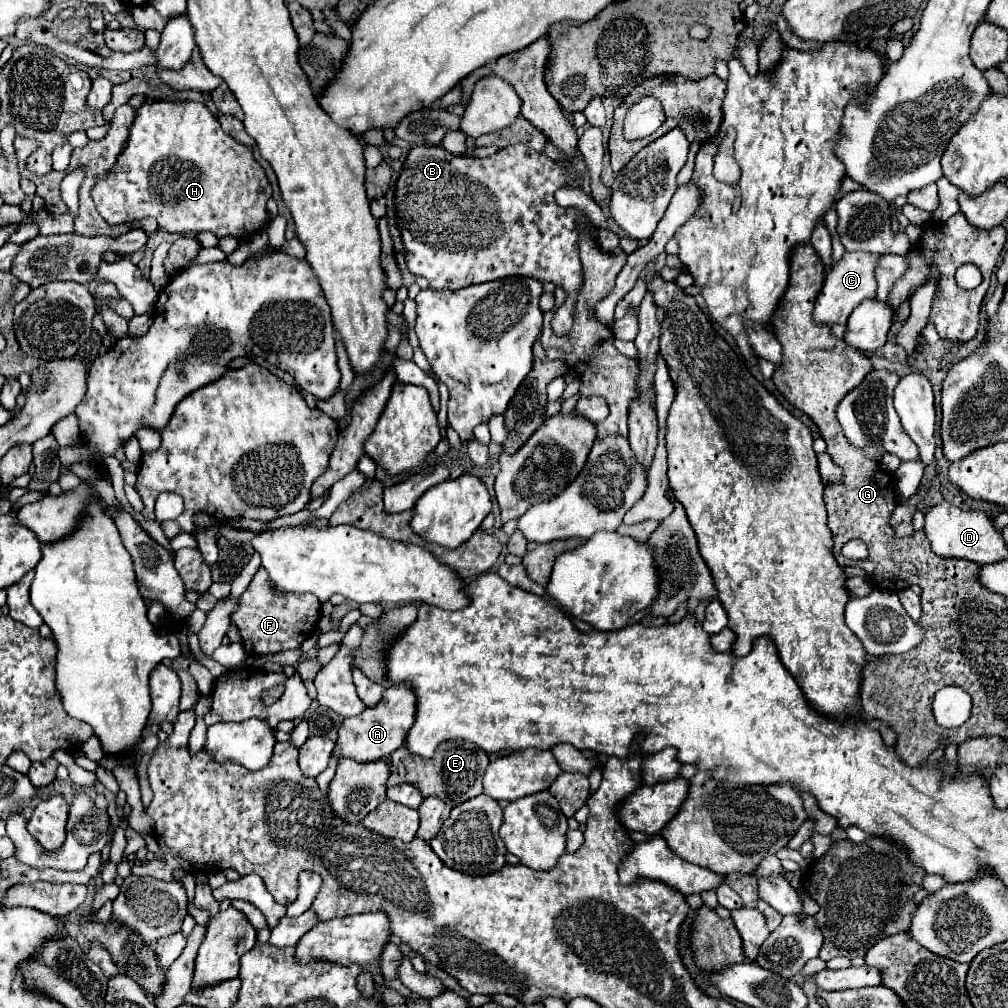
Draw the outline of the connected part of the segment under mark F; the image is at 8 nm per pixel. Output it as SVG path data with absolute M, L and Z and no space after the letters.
M259 568L247 590L241 594L239 610L231 618L241 634L241 642L247 654L277 654L299 648L301 642L313 636L319 612L321 602L315 598L315 594L279 594L267 578L267 570Z

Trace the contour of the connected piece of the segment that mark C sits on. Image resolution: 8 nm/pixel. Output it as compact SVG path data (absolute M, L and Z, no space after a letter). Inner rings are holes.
M845 252L839 262L831 264L831 270L825 276L825 284L815 300L813 320L819 326L833 326L833 324L847 324L849 314L867 298L875 298L877 294L877 282L873 276L873 270L877 266L879 254L869 252Z

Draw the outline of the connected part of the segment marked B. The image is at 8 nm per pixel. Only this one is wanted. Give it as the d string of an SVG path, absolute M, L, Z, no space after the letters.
M515 144L515 146L507 146L503 150L499 150L497 154L493 154L491 158L473 158L473 156L455 156L449 154L445 148L441 146L413 146L407 152L407 158L403 162L403 170L397 178L397 188L395 188L395 216L397 216L397 228L401 230L401 240L403 240L403 254L405 254L405 264L407 270L413 276L423 276L429 280L431 288L441 290L441 288L449 288L449 290L459 290L471 284L481 284L481 282L489 282L489 280L499 280L505 276L531 276L531 278L539 278L541 282L555 282L557 286L565 288L567 302L557 310L551 326L555 330L557 336L565 336L571 330L573 324L573 306L575 306L575 296L583 284L583 272L581 272L581 262L579 262L579 232L577 228L577 220L581 220L583 216L579 214L577 208L563 208L555 202L553 194L557 188L561 188L563 184L573 184L577 180L577 174L571 172L563 162L551 160L547 158L543 152L531 150L525 144Z

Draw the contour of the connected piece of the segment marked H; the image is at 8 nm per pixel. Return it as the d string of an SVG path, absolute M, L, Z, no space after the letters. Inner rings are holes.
M145 102L133 120L127 144L109 174L95 178L91 198L107 224L125 224L131 220L155 218L161 228L177 234L213 232L215 236L233 236L237 240L253 238L267 226L267 200L271 186L263 166L253 158L251 148L235 142L223 132L217 118L203 102Z

